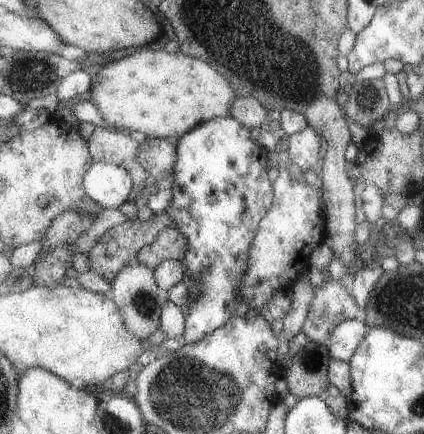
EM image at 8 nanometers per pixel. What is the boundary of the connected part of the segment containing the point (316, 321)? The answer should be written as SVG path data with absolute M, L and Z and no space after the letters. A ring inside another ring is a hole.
M328 277L313 289L313 301L307 308L301 333L311 343L327 345L335 327L345 320L355 319L358 311L345 286Z

